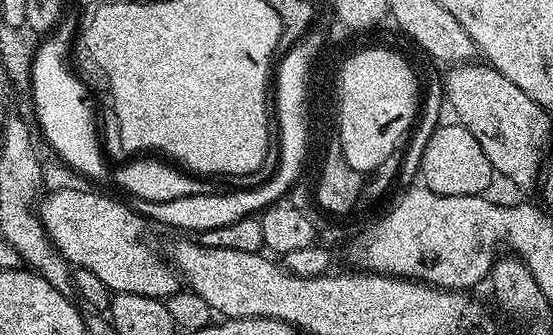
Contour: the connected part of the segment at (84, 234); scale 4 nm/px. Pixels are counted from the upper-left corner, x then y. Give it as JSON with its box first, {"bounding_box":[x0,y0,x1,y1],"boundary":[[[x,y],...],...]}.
{"bounding_box":[36,187,180,301],"boundary":[[[62,187],[59,191],[49,191],[41,196],[36,210],[52,245],[66,258],[71,268],[88,269],[91,273],[96,273],[96,277],[104,281],[108,290],[120,295],[136,293],[140,297],[166,301],[169,300],[169,295],[177,293],[178,287],[180,288],[178,272],[138,236],[134,219],[124,204],[117,203],[110,195],[97,195],[94,191],[81,191],[78,187]]]}

